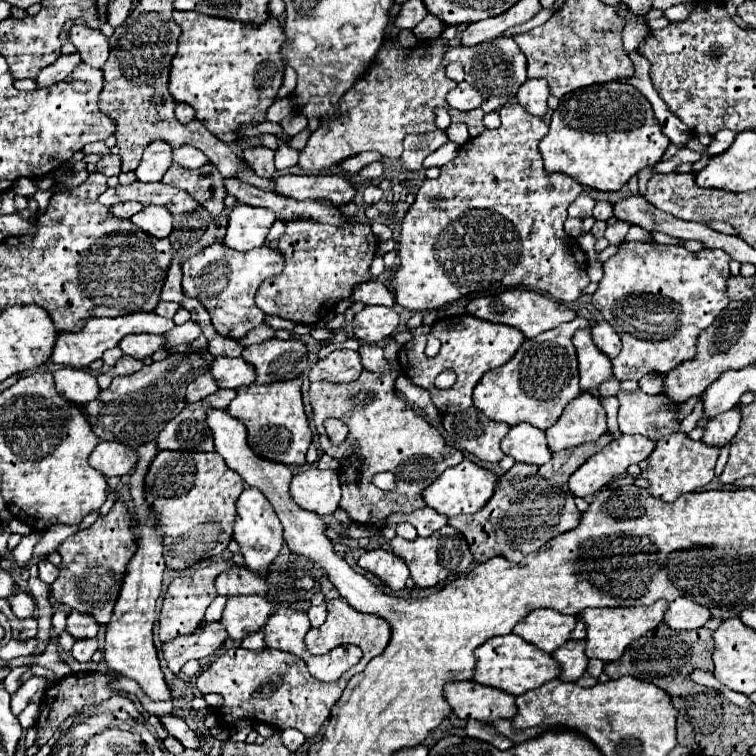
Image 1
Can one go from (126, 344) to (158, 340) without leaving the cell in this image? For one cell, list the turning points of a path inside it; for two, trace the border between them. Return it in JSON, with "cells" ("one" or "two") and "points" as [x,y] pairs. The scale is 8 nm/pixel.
{"cells":"one","points":[[141,347]]}

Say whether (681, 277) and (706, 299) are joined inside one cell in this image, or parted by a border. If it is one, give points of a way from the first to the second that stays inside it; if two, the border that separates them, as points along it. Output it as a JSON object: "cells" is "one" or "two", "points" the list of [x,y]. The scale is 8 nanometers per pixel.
{"cells":"one","points":[[699,282]]}

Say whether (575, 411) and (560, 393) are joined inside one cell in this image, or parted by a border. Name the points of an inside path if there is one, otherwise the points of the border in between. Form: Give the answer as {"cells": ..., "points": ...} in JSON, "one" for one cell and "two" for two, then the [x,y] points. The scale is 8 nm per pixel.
{"cells":"two","points":[[545,431],[556,425],[557,419],[559,419],[561,413],[564,413],[565,407],[582,392]]}

